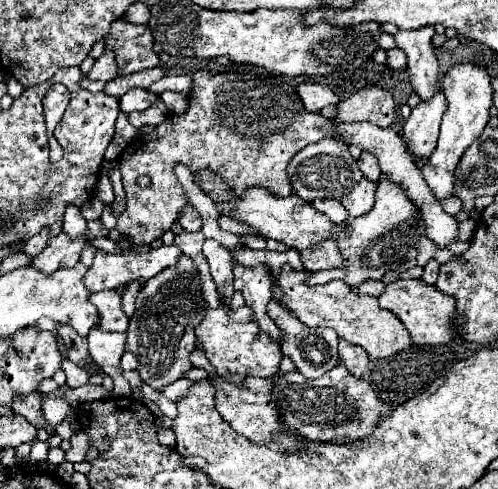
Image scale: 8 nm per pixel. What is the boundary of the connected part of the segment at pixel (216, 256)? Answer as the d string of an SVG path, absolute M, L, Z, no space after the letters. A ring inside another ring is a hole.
M205 240L203 254L211 266L211 276L217 284L217 292L225 296L223 304L229 306L229 296L233 296L233 264L229 250L215 240Z

